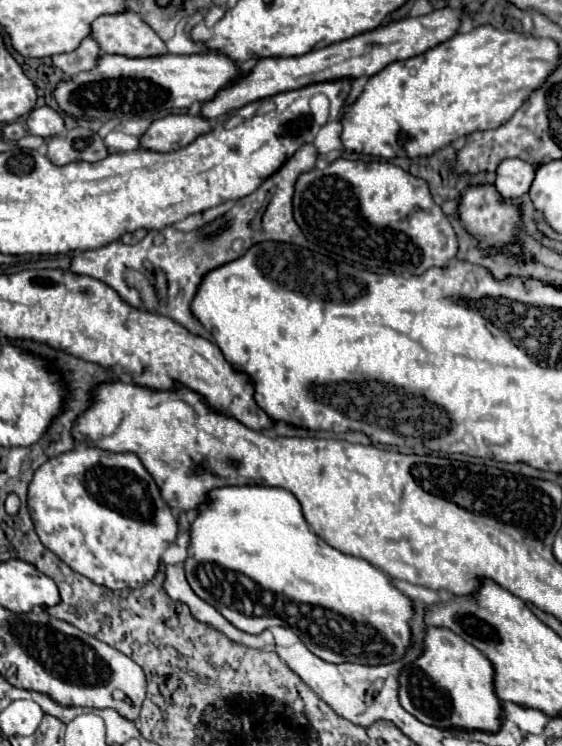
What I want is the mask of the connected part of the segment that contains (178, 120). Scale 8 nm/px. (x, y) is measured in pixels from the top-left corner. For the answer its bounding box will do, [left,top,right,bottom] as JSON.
[142,114,212,152]

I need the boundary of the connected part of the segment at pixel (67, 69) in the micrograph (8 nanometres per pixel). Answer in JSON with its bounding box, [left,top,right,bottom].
[52,38,100,76]

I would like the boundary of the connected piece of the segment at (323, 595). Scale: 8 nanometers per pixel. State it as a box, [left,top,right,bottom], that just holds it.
[184,486,412,666]

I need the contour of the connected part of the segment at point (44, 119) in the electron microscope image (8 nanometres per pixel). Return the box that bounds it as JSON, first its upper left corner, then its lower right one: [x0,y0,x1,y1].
[26,106,66,138]

